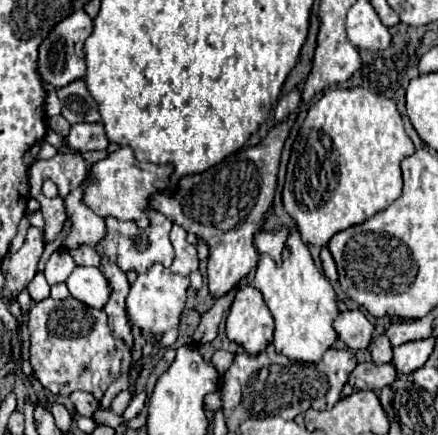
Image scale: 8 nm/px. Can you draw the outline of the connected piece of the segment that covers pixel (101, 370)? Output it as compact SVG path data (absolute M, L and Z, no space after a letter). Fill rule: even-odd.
M46 297L32 305L28 313L30 363L40 383L54 397L68 397L74 391L88 391L102 399L108 385L132 365L132 353L124 341L114 339L102 309L84 305L74 297L56 301Z

